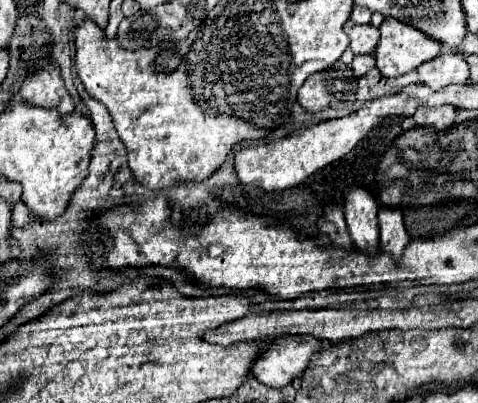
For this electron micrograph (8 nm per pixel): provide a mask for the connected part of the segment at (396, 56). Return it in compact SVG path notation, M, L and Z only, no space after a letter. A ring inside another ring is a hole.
M392 16L384 18L380 32L382 36L374 58L376 68L384 74L384 78L398 78L440 54L440 42L428 38L414 26L400 24Z

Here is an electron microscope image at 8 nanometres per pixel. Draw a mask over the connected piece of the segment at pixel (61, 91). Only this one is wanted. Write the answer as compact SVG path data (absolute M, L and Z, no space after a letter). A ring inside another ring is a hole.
M50 62L42 72L28 76L20 88L20 94L26 102L54 108L60 114L70 114L74 110L74 98L66 90L66 84L60 76L60 66L56 62Z

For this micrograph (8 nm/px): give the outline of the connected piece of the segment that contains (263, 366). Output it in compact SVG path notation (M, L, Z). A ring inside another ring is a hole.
M284 336L264 344L258 360L252 364L252 376L266 386L286 386L298 378L320 342L312 336Z

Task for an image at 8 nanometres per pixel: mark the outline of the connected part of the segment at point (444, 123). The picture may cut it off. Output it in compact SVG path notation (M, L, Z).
M438 106L438 108L418 108L414 114L418 126L432 126L434 130L450 130L456 124L456 108L454 106Z

